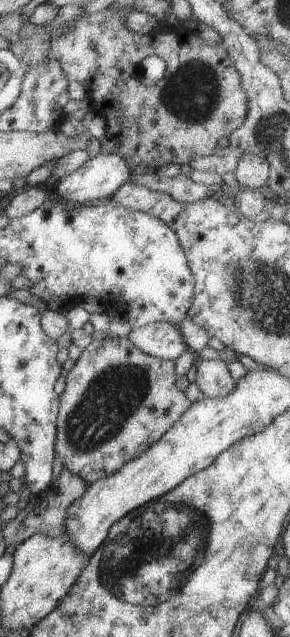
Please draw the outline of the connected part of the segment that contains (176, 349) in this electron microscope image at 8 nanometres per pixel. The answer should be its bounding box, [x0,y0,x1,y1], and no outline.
[127,323,188,360]

